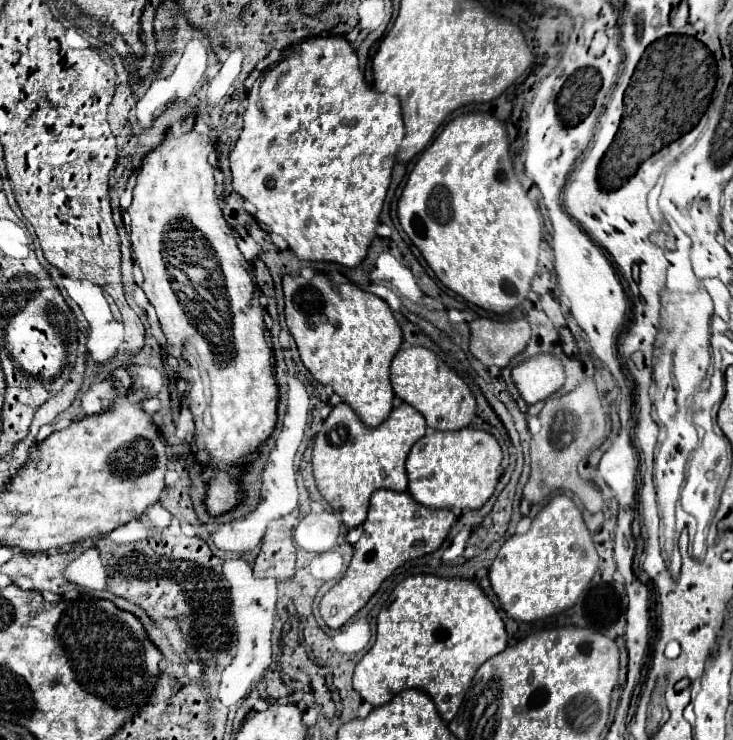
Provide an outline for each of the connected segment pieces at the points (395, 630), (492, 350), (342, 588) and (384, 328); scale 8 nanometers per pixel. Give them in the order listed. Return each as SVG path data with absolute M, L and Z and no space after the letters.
M410 575L398 583L398 587L390 593L386 605L380 609L376 641L356 665L354 689L362 695L364 701L372 703L374 707L388 703L404 689L422 689L434 699L440 717L448 723L458 713L458 707L476 675L476 669L492 655L504 651L506 645L508 635L504 621L494 603L474 579Z
M478 317L470 323L470 331L470 351L486 367L506 367L530 339L530 323L524 317L512 321Z
M378 489L372 493L370 511L364 521L364 533L354 545L354 557L344 573L344 577L322 597L320 615L330 629L346 625L376 593L382 581L400 565L410 559L422 557L436 551L446 539L450 527L454 525L456 515L452 509L428 509L422 503L416 503L408 491Z
M320 273L310 281L304 281L302 275L284 275L282 285L286 325L306 369L316 381L332 385L366 425L380 425L392 411L394 389L390 383L390 363L402 345L402 329L388 303L354 283L338 285Z

